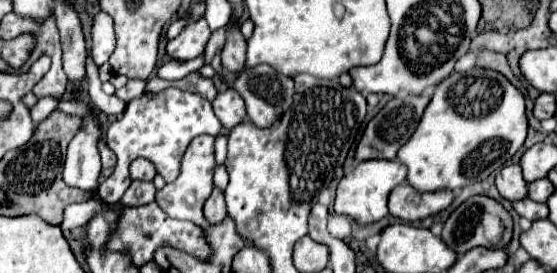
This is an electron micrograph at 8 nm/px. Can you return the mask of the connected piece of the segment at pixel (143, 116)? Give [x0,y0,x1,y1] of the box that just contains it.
[99,89,223,203]

